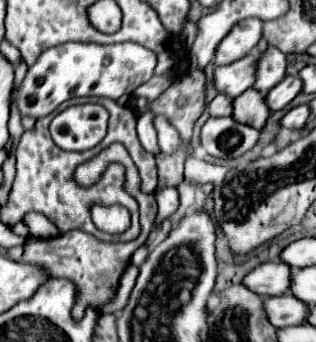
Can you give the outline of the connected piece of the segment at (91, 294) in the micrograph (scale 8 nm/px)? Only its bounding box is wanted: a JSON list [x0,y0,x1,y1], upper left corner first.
[23,171,157,319]

